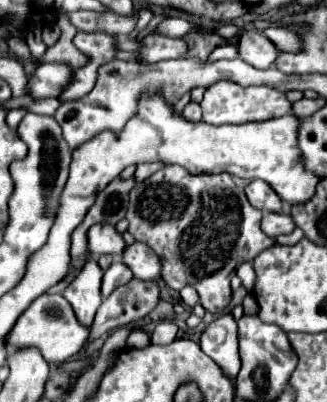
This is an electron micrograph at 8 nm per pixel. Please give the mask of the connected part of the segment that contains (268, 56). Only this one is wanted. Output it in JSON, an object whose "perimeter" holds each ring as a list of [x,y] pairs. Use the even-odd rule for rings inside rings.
{"perimeter":[[[243,30],[239,34],[239,56],[251,64],[253,68],[259,68],[259,70],[267,70],[275,64],[277,56],[279,56],[279,50],[277,46],[267,38],[263,36],[261,32],[255,32],[255,30]]]}

